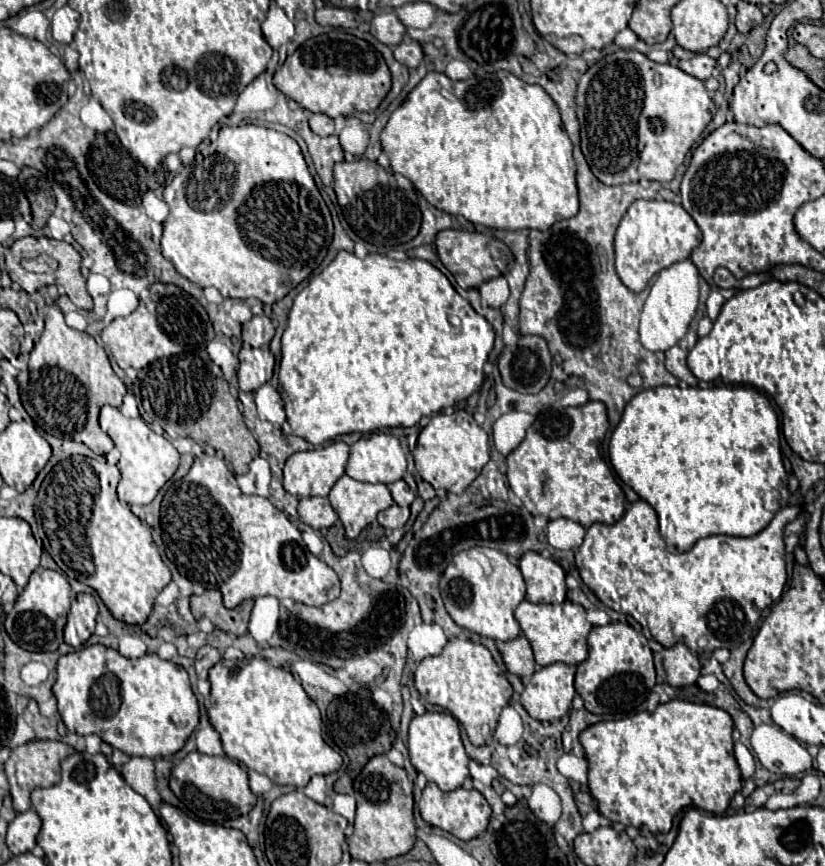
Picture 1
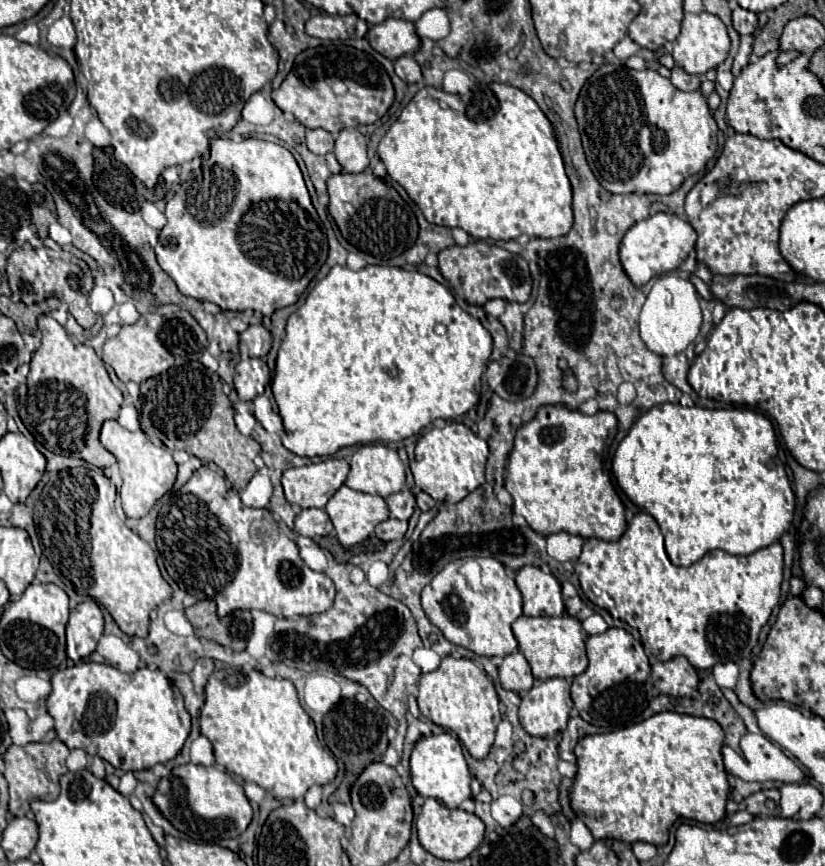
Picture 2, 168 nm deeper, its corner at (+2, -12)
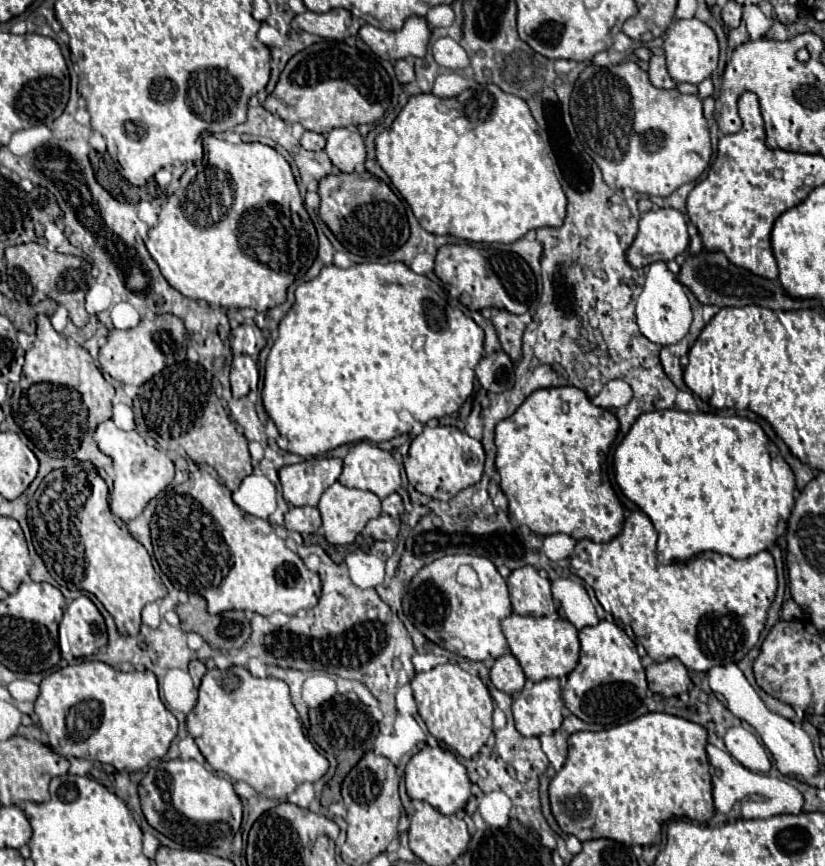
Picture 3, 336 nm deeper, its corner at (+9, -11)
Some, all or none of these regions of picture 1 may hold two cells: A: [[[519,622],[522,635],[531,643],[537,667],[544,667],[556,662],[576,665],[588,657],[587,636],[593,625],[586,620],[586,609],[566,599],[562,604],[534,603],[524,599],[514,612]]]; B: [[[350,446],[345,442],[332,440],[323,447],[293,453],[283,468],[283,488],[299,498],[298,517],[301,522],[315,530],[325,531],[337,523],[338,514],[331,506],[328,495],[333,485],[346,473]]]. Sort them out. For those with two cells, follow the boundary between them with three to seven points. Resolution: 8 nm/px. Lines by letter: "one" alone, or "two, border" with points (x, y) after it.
A: one
B: two, border (327, 497), (312, 495), (303, 496), (299, 499)

